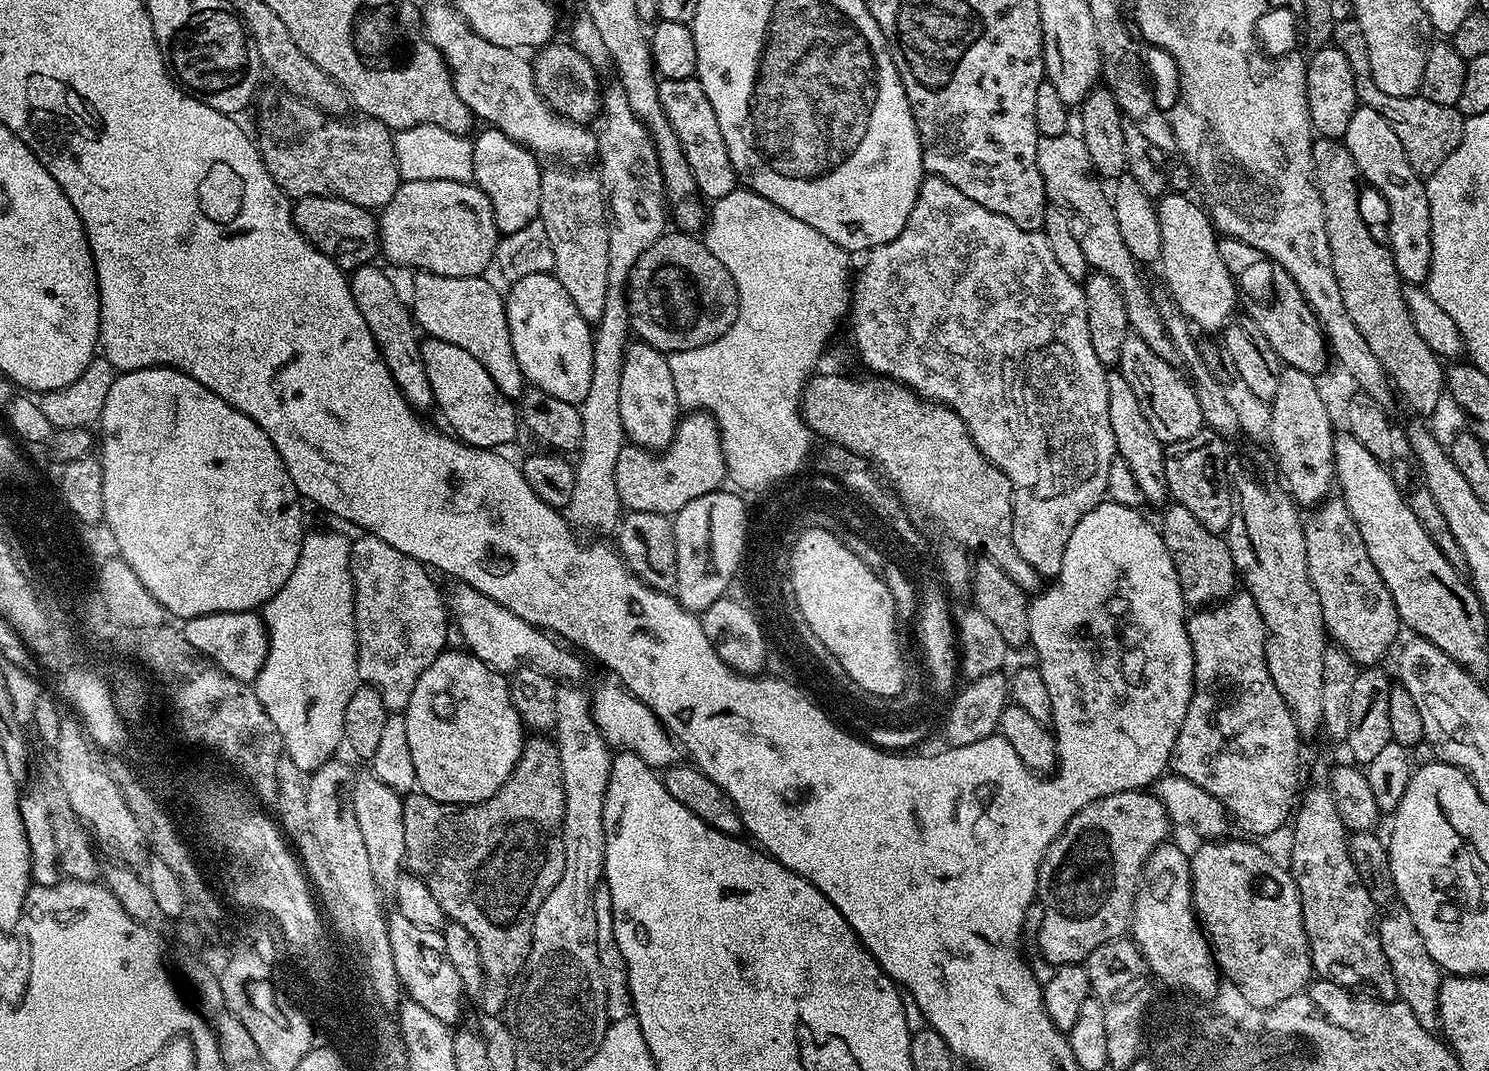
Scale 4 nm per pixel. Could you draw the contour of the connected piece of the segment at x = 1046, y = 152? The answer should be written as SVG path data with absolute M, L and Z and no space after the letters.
M1071 131L1057 136L1041 136L1036 161L1044 179L1047 203L1062 210L1062 214L1070 218L1070 231L1074 238L1078 238L1082 254L1086 254L1089 269L1111 278L1121 292L1125 300L1131 335L1142 338L1146 346L1150 346L1150 350L1154 350L1154 354L1158 354L1163 360L1175 361L1178 355L1174 342L1171 341L1170 334L1163 324L1157 301L1153 294L1151 296L1148 293L1148 288L1140 277L1136 259L1122 240L1109 193L1104 193L1104 188L1100 185L1103 183L1093 175L1092 159L1090 150L1086 150L1086 142L1079 134L1073 134Z

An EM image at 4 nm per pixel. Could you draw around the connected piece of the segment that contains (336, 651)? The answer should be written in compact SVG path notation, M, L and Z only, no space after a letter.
M334 532L307 533L290 578L282 590L267 601L262 619L269 633L268 657L254 681L256 697L278 730L286 760L303 774L322 767L345 743L343 718L347 702L357 687L356 615L353 610L353 580L348 571L351 543Z

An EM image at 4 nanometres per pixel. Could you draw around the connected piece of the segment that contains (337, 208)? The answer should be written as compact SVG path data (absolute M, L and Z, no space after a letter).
M302 196L293 203L292 222L301 234L322 254L326 254L335 264L345 270L361 268L363 264L373 263L380 249L379 226L377 217L362 206L354 206L354 202L334 198L333 196Z

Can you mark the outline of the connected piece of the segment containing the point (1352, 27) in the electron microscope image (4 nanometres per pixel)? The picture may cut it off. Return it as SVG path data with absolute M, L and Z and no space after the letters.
M1355 18L1337 19L1332 31L1332 44L1342 50L1342 54L1346 54L1346 62L1350 62L1357 101L1365 108L1378 110L1378 114L1382 114L1382 118L1390 122L1394 134L1398 134L1398 142L1402 142L1402 150L1406 150L1406 158L1414 174L1421 178L1432 176L1434 170L1438 170L1438 166L1442 166L1442 162L1446 162L1446 158L1450 158L1450 154L1454 154L1454 150L1462 142L1465 117L1461 116L1455 106L1438 106L1438 102L1430 102L1419 94L1394 98L1378 90L1370 70L1366 38L1362 34L1362 26L1358 26Z

